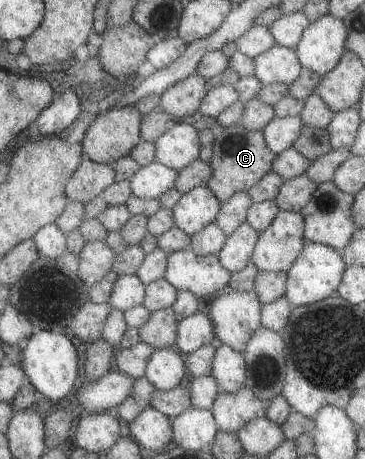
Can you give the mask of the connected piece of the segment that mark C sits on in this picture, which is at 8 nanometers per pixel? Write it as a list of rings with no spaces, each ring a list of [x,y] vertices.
[[[237,124],[216,129],[212,144],[212,155],[208,165],[212,173],[204,184],[217,199],[217,202],[225,202],[233,193],[245,192],[252,187],[263,175],[270,171],[271,163],[275,160],[273,154],[265,146],[264,138],[260,131],[250,131]]]

